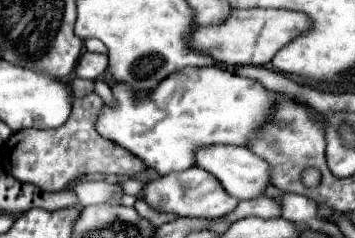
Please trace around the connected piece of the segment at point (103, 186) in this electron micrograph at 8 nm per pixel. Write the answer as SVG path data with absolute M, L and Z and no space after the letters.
M80 180L72 188L80 200L80 206L120 202L120 198L124 196L120 184L110 184L106 180Z

